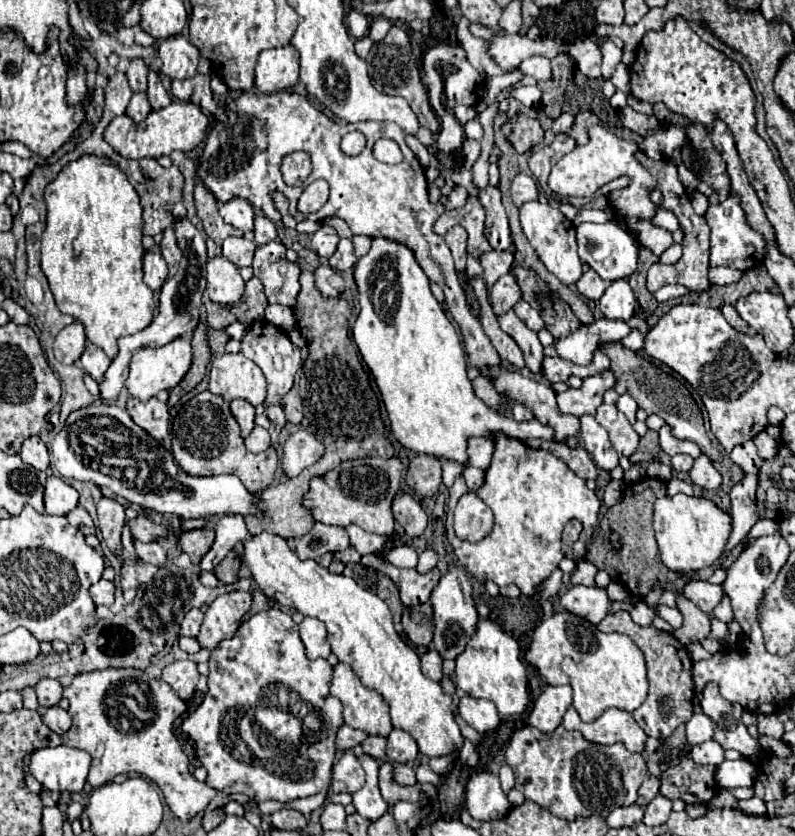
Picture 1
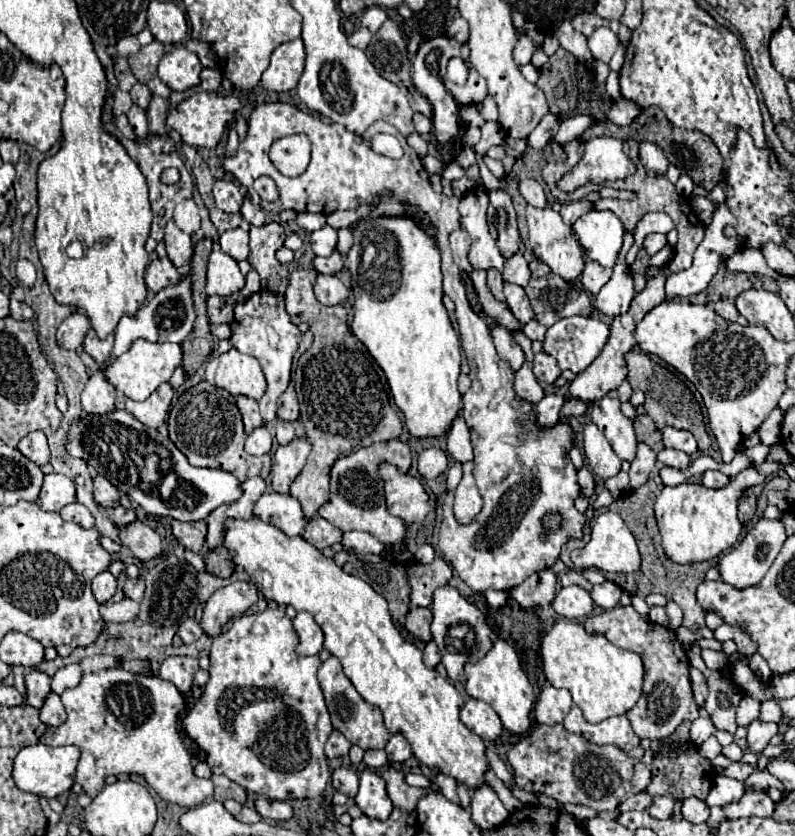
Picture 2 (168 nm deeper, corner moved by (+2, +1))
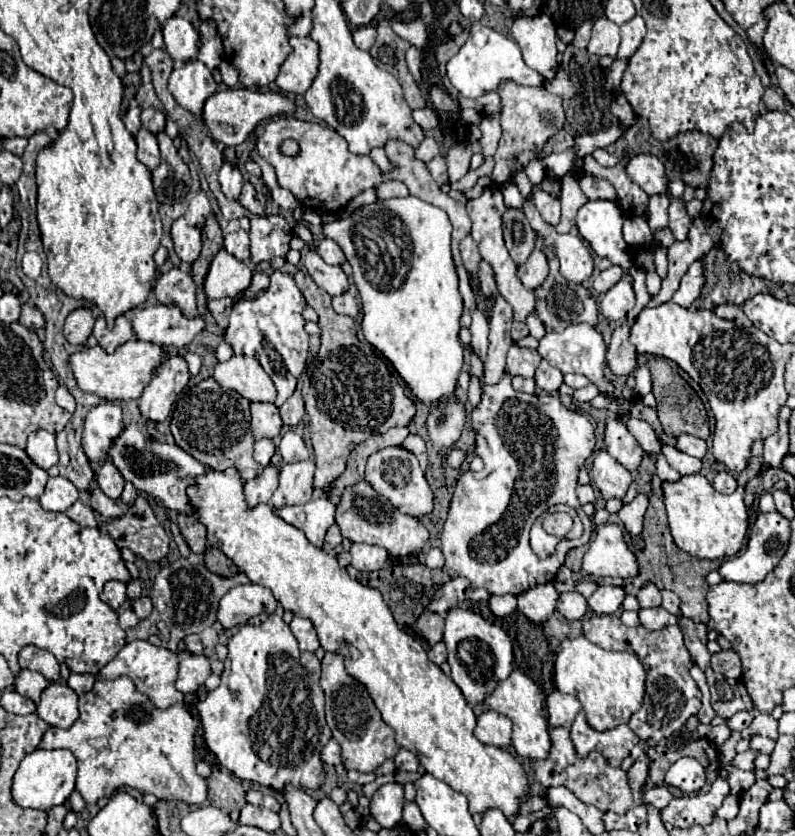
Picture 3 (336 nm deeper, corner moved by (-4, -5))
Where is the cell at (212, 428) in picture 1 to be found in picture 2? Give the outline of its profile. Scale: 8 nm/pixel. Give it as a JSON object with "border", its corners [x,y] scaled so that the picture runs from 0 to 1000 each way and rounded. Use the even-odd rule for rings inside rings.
{"border":[[[262,456],[249,458],[247,463],[236,465],[224,475],[224,480],[214,489],[211,513],[216,530],[236,547],[239,556],[247,559],[264,559],[264,561],[282,561],[289,563],[299,575],[309,575],[312,571],[330,571],[340,568],[342,547],[317,547],[307,539],[307,508],[304,499],[297,487],[297,477]]]}

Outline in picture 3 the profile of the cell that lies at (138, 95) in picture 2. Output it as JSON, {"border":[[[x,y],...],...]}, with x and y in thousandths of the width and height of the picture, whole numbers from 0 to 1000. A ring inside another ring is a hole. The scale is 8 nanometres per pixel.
{"border":[[[181,130],[179,133],[179,150],[189,159],[194,159],[194,161],[204,159],[206,157],[206,147],[209,147],[209,138],[204,133],[199,133],[199,130]]]}

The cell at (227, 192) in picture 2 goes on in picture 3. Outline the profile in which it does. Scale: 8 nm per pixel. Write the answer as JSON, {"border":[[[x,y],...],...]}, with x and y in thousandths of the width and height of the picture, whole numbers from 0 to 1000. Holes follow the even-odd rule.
{"border":[[[282,193],[282,197],[277,200],[277,207],[274,207],[274,217],[277,217],[284,236],[299,238],[299,233],[304,228],[304,221],[307,221],[307,212],[304,212],[302,202],[297,202],[292,195]]]}

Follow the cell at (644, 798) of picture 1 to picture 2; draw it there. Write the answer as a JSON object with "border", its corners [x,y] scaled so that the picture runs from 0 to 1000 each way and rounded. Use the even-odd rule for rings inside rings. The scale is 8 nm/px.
{"border":[[[808,910],[800,913],[800,917],[797,917],[797,929],[795,929],[795,949],[808,949],[808,946],[813,946],[813,941],[818,939],[818,934],[820,934],[818,917],[813,917]]]}

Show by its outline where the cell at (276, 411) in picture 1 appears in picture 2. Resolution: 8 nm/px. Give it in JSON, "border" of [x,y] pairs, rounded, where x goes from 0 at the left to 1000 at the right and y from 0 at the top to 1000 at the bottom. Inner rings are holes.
{"border":[[[350,501],[350,504],[347,504],[347,528],[350,528],[352,532],[360,532],[360,530],[365,530],[367,525],[370,525],[370,511],[367,511],[362,504]]]}

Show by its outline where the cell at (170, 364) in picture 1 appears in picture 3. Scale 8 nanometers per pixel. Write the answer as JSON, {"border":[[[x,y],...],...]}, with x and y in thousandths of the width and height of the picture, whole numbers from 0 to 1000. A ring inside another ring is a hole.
{"border":[[[164,406],[146,415],[143,422],[133,422],[126,413],[108,415],[98,422],[88,425],[88,441],[96,451],[96,458],[103,468],[123,472],[133,480],[161,480],[174,477],[181,463],[189,458],[189,449],[206,432],[204,415],[196,410],[184,410],[174,406]]]}

